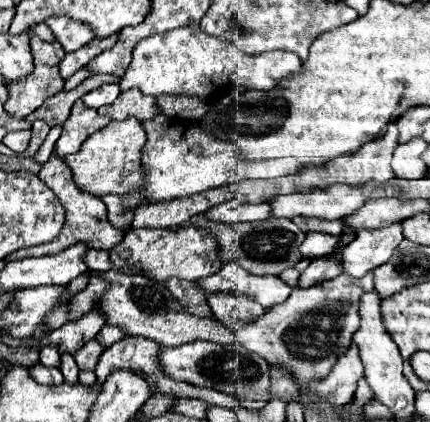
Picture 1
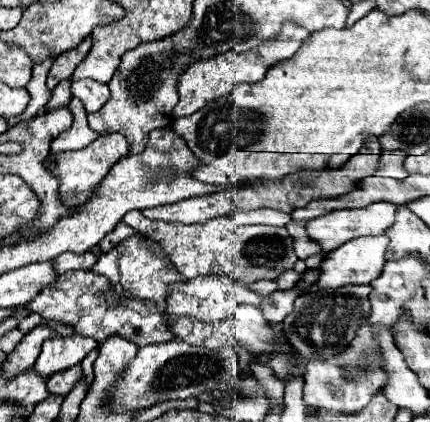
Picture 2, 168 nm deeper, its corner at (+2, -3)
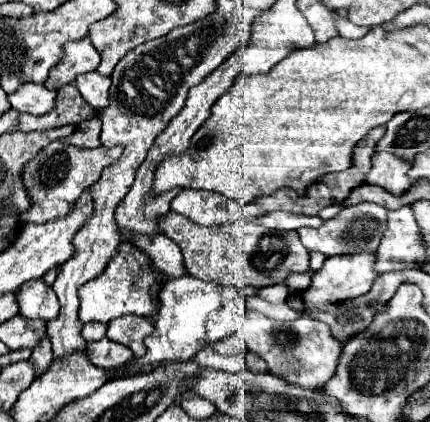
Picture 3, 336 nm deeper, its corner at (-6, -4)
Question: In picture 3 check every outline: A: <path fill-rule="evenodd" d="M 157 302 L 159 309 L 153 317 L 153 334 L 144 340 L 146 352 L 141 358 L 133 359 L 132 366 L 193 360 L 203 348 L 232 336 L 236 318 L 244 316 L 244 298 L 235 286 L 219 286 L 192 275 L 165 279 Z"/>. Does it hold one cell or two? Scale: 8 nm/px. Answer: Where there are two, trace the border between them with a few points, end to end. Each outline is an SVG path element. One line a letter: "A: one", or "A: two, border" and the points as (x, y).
A: one

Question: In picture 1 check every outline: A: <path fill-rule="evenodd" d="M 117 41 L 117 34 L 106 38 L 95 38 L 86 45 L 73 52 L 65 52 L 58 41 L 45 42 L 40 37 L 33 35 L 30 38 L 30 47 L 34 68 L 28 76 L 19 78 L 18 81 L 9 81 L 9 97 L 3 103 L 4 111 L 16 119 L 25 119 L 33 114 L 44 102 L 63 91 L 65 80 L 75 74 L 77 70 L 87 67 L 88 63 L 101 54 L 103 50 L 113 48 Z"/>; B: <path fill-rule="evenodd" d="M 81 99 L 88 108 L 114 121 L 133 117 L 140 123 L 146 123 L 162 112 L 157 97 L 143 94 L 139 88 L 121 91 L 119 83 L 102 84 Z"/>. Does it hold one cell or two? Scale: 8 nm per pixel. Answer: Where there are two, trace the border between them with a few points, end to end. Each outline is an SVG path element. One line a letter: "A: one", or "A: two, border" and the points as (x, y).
A: two, border (65, 52), (58, 63), (58, 73), (64, 81)
B: two, border (120, 90), (110, 103), (102, 105), (97, 111)

